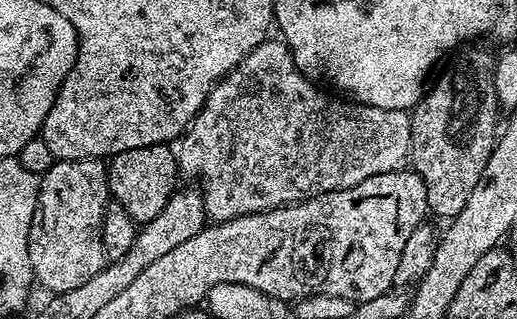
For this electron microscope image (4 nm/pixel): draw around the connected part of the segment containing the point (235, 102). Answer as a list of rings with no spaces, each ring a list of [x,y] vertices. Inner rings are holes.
[[[266,40],[255,49],[247,59],[246,57],[225,78],[217,83],[218,87],[210,94],[206,107],[198,119],[189,123],[185,131],[184,139],[190,145],[190,154],[194,157],[194,166],[198,174],[203,178],[201,191],[205,194],[207,215],[215,223],[226,222],[230,218],[239,218],[242,214],[259,214],[261,210],[274,210],[277,206],[285,206],[300,202],[308,198],[314,198],[318,194],[330,194],[334,190],[343,190],[349,186],[360,184],[372,176],[392,173],[394,170],[403,169],[407,165],[412,154],[412,118],[405,110],[385,110],[384,108],[372,108],[355,104],[350,100],[326,99],[312,83],[307,75],[299,70],[294,62],[294,57],[285,41],[270,42]]]

